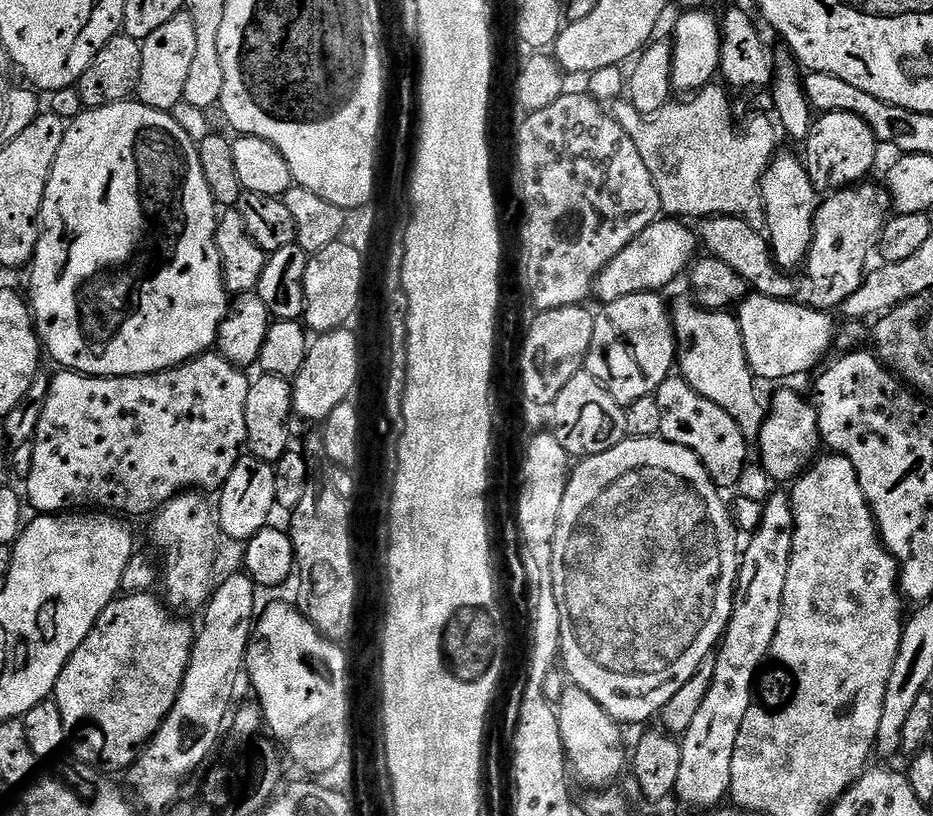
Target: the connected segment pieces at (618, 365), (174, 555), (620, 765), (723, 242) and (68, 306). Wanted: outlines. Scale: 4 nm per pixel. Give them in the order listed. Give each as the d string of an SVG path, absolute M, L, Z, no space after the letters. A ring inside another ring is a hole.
M659 291L626 294L626 298L618 298L614 302L603 305L596 312L594 338L590 342L586 371L595 380L600 381L621 406L638 402L638 398L653 395L662 381L668 379L677 363L676 336L670 308L668 304L664 305L664 300L660 296L663 295Z
M196 490L182 492L151 517L152 540L165 552L163 595L176 610L203 609L214 587L216 539L221 539L222 533L217 513L204 496Z
M568 686L568 689L558 700L558 715L560 718L560 729L562 730L562 742L564 743L564 754L568 758L571 771L580 780L592 784L593 789L599 790L605 786L612 786L617 783L616 779L626 772L626 756L624 760L624 736L621 725L612 717L608 716L586 694L586 690L575 686Z
M709 216L699 221L698 240L706 247L707 255L717 256L726 266L734 266L747 282L749 289L779 300L791 300L797 294L787 271L776 266L772 256L772 245L761 229L753 228L743 216Z
M129 98L117 104L84 110L68 124L46 186L40 211L40 237L30 265L32 318L36 322L41 345L47 355L49 352L60 363L61 369L87 376L145 376L176 368L215 345L220 323L230 307L230 293L224 287L224 271L216 249L218 205L210 194L210 186L206 186L206 174L202 174L197 141L192 141L191 134L174 117L172 112L159 112Z

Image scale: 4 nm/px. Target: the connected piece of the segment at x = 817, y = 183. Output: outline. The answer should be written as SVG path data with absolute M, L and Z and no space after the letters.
M846 111L826 112L812 124L804 141L805 168L811 184L820 194L829 194L861 183L878 158L880 143L868 123L860 116Z

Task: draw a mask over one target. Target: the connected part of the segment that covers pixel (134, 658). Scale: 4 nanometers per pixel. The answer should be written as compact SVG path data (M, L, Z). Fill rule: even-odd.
M133 592L106 606L56 683L54 699L58 710L62 710L71 759L105 774L123 773L132 767L144 745L162 726L166 714L170 714L186 678L193 625L191 628L179 620L179 615L157 596L152 592Z

